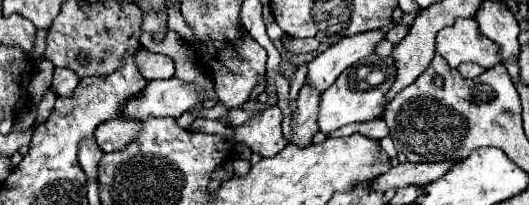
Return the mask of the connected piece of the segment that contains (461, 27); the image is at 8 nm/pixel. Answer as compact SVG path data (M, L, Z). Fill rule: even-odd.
M457 19L437 35L437 53L447 59L449 67L459 67L465 61L491 69L499 59L499 45L481 35L475 19Z

